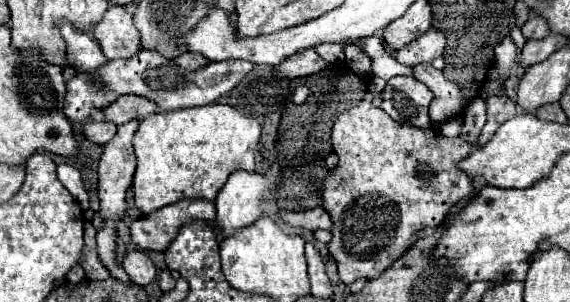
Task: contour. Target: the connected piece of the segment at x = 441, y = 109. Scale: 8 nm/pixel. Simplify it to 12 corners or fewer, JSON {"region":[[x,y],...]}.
{"region":[[415,66],[413,78],[435,96],[433,122],[449,120],[465,106],[461,88],[433,66]]}

